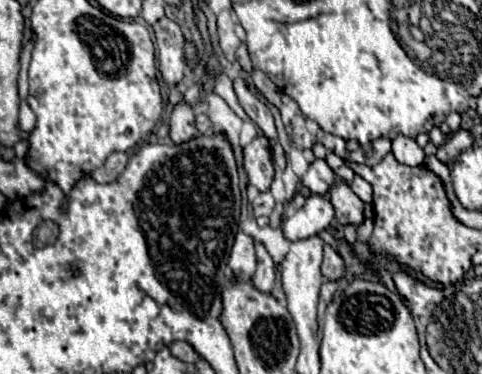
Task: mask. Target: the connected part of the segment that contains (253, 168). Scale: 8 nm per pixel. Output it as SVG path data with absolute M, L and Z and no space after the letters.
M265 136L255 138L251 144L247 144L243 148L243 154L245 154L243 168L249 176L249 182L259 192L267 192L271 182L273 182L273 176L275 176L271 150L269 150L269 140Z

